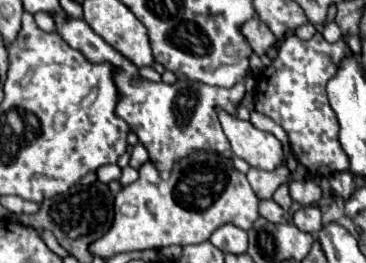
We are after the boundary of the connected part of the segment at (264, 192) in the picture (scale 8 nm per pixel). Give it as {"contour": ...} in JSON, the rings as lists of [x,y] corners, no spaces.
{"contour":[[[282,163],[280,167],[276,167],[274,171],[264,171],[264,169],[258,169],[258,167],[252,167],[252,169],[248,171],[248,181],[250,181],[254,193],[256,193],[260,199],[272,197],[274,191],[276,191],[280,185],[284,185],[284,183],[290,181],[288,177],[292,177],[292,171],[290,171],[284,163]]]}

